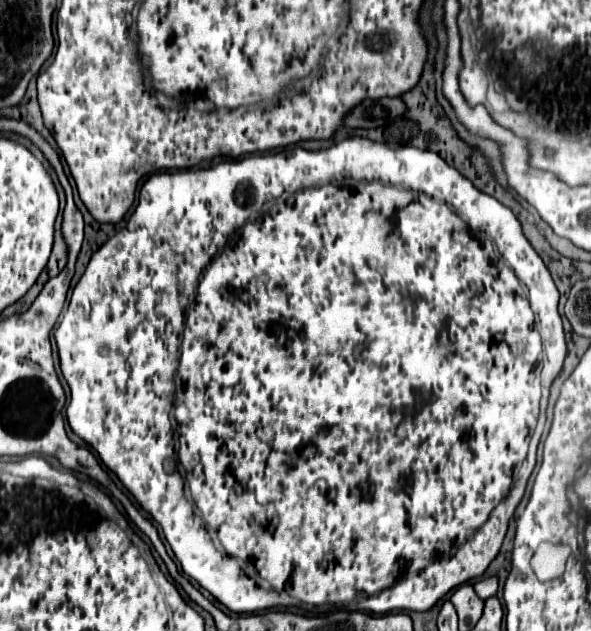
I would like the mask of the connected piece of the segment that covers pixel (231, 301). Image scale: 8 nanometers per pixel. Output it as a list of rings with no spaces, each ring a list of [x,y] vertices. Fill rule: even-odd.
[[[350,137],[350,139],[344,139],[340,143],[334,143],[328,149],[318,149],[318,151],[288,147],[288,149],[282,149],[278,153],[272,153],[272,155],[248,155],[248,157],[240,157],[240,159],[222,161],[218,165],[204,167],[204,169],[154,173],[144,181],[144,185],[140,189],[138,205],[136,205],[134,213],[130,215],[126,227],[120,229],[114,237],[110,237],[92,255],[84,275],[80,277],[80,281],[76,283],[76,287],[72,291],[68,311],[62,313],[60,325],[54,331],[54,339],[58,343],[58,353],[60,353],[62,375],[68,381],[70,393],[72,393],[70,403],[66,407],[68,425],[74,429],[74,433],[80,439],[84,439],[100,455],[102,463],[118,475],[118,479],[136,497],[136,501],[142,505],[142,509],[146,509],[154,517],[154,521],[162,527],[164,537],[170,543],[176,559],[180,561],[182,571],[188,577],[192,577],[194,581],[198,581],[200,587],[204,587],[208,593],[212,593],[212,597],[218,599],[222,605],[226,605],[232,613],[254,613],[254,611],[262,611],[262,609],[268,609],[268,607],[274,607],[274,605],[296,605],[296,599],[302,601],[302,603],[308,603],[308,605],[326,605],[328,603],[328,605],[336,605],[336,607],[350,607],[350,609],[354,607],[354,611],[372,611],[372,613],[378,613],[378,615],[384,615],[384,613],[390,613],[390,611],[428,611],[452,587],[458,587],[458,585],[466,583],[468,579],[480,577],[486,571],[490,561],[498,555],[502,541],[504,541],[504,535],[506,535],[506,529],[508,529],[508,521],[510,521],[516,505],[520,503],[524,496],[528,479],[536,465],[537,447],[545,429],[545,427],[538,427],[540,415],[542,415],[542,426],[545,425],[547,419],[546,411],[542,411],[542,375],[544,375],[544,387],[548,387],[552,383],[552,379],[560,373],[567,353],[563,323],[560,315],[558,315],[558,297],[560,297],[558,289],[556,289],[546,265],[542,263],[540,255],[532,249],[532,245],[524,237],[520,221],[516,219],[516,215],[508,207],[504,207],[500,201],[496,201],[494,197],[478,191],[466,177],[462,177],[452,165],[448,165],[434,151],[426,151],[426,149],[418,149],[418,147],[392,149],[384,143],[376,143],[376,141],[370,141],[370,139],[364,139],[364,137]],[[174,429],[180,435],[178,437],[178,441],[180,441],[180,447],[178,447],[178,469],[180,469],[180,473],[176,470],[176,456],[172,455],[172,449],[174,449],[172,431]]]

